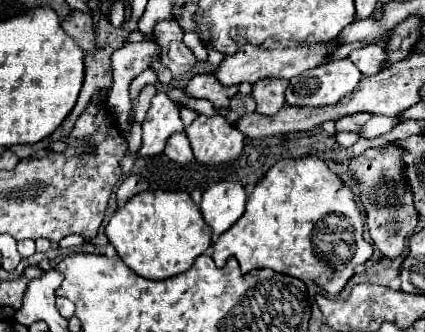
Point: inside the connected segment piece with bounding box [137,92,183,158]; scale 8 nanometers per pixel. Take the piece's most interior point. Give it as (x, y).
(163, 119)

